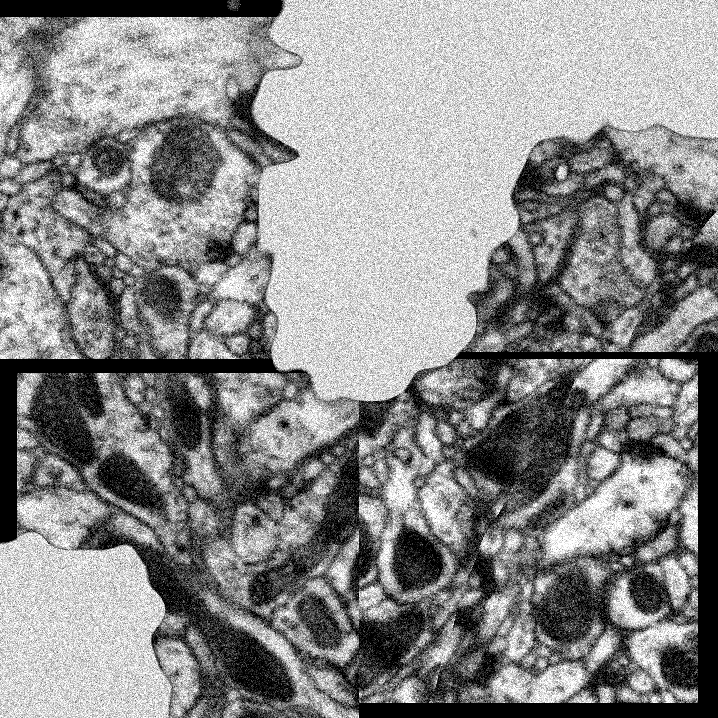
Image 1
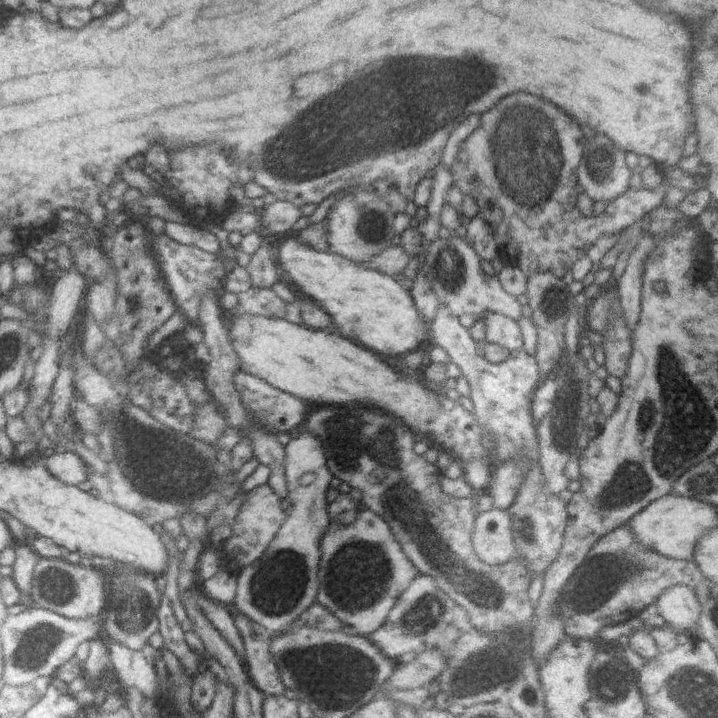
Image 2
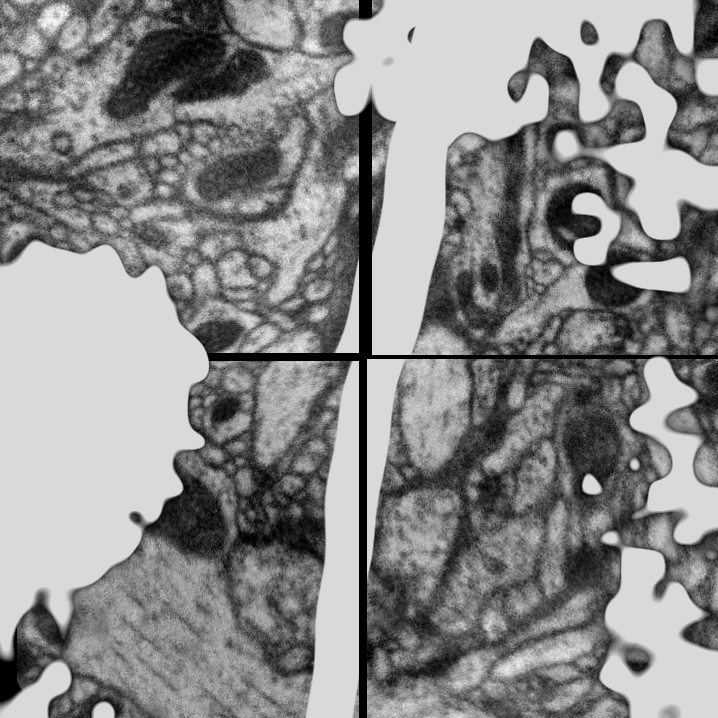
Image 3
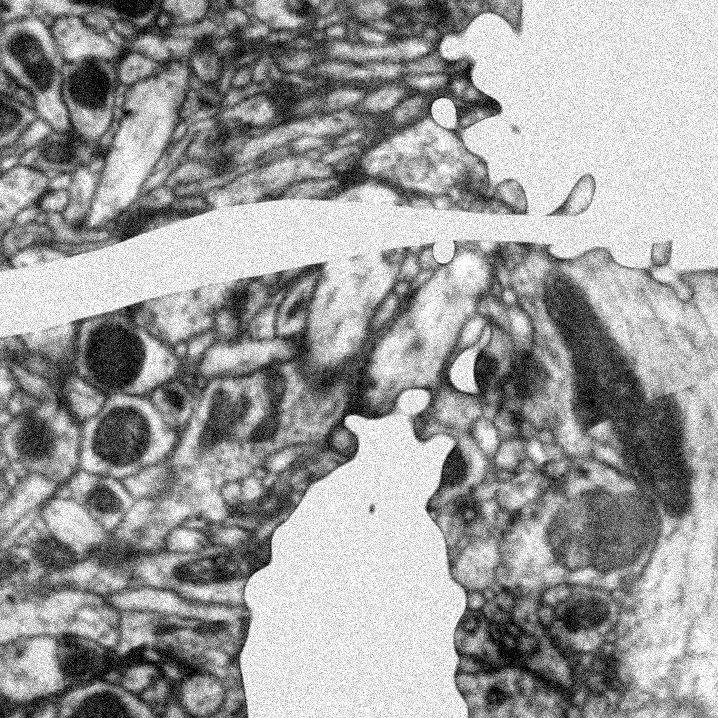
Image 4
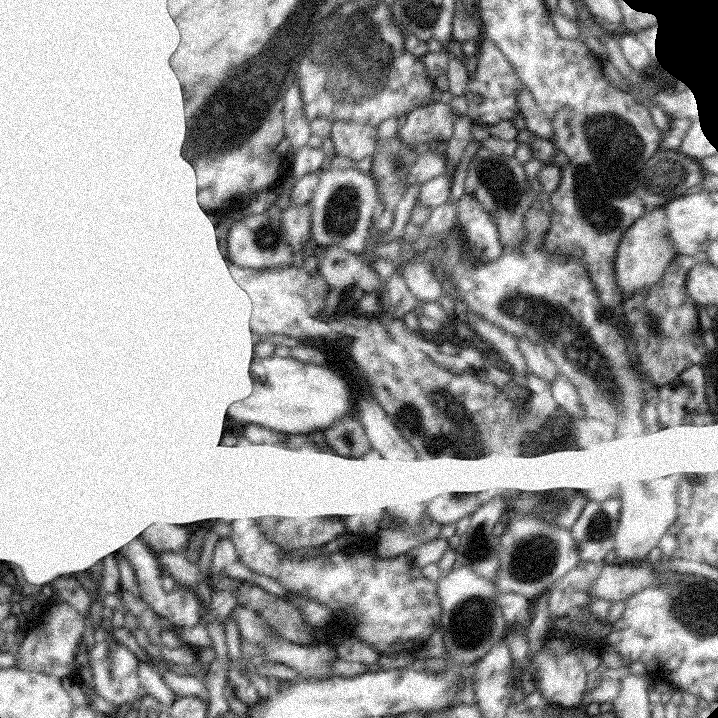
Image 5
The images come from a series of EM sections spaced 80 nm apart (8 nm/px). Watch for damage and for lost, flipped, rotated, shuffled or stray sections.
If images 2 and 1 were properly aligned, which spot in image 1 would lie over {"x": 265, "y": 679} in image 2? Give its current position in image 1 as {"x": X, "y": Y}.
{"x": 427, "y": 656}

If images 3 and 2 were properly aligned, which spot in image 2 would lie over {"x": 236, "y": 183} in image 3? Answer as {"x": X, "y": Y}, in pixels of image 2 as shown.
{"x": 564, "y": 395}

